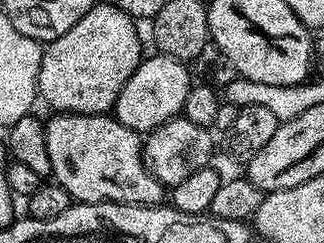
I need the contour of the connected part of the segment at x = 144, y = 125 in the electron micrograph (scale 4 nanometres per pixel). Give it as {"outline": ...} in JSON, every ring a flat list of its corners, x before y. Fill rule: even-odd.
{"outline":[[161,54,147,55,138,69,124,82,124,90,116,98,112,115,124,126,139,134,149,134,164,122,175,119,184,106,184,98,188,98,188,90,192,77,185,63,174,60,171,56]]}

